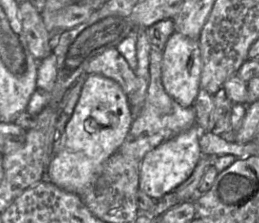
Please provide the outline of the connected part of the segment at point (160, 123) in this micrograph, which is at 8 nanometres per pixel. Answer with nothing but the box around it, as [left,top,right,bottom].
[118,47,196,161]

